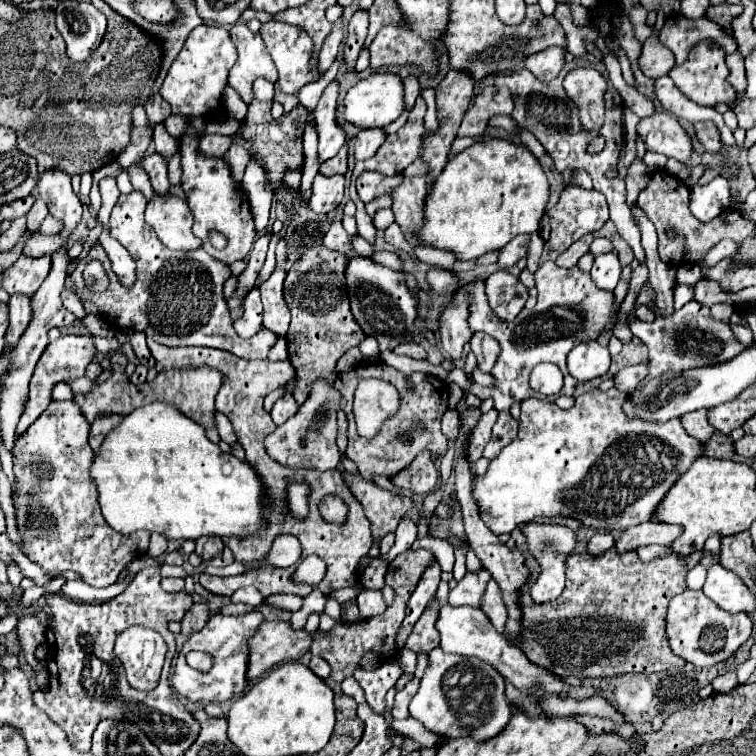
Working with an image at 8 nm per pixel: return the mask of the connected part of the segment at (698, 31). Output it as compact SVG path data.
M683 15L669 17L661 31L661 43L675 53L679 65L687 59L691 47L703 39L719 43L727 53L733 53L737 49L737 41L733 37L727 37L721 29L709 29L709 21L705 17L701 19L687 19Z

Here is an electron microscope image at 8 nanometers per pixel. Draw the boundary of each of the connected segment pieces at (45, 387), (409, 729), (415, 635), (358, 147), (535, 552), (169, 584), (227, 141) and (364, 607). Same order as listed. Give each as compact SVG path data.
M63 335L59 337L55 343L49 343L47 349L43 351L35 373L31 377L29 383L29 403L21 415L21 421L17 425L17 435L23 435L27 431L27 427L47 409L47 405L51 403L51 391L57 383L61 381L73 381L75 377L81 377L85 373L85 365L91 363L95 355L95 347L93 347L93 339L91 337L81 337L81 335Z
M413 717L393 719L391 727L395 729L397 735L401 735L401 737L405 737L405 739L413 739L413 741L417 741L417 743L423 745L423 747L435 747L435 745L439 745L439 743L445 741L443 737L439 737L439 735L435 735L435 733L429 733L429 731L427 731L417 719L413 719Z
M433 603L427 613L423 613L421 623L415 625L413 633L407 639L407 647L411 651L415 651L417 655L421 653L429 653L431 649L435 649L439 645L439 633L435 633L435 617L439 611L439 603Z
M363 129L357 133L355 137L355 149L353 155L357 161L361 159L371 159L377 149L383 145L385 141L385 133L381 129Z
M527 523L527 525L519 525L527 537L529 543L529 551L531 555L539 561L541 565L541 575L537 579L537 583L531 587L531 597L533 601L545 603L551 601L555 597L559 597L559 593L563 591L565 585L565 569L563 569L563 561L573 553L575 543L577 543L577 535L563 525L539 525L539 523Z
M173 577L162 578L161 587L167 592L179 592L185 587L185 579Z
M205 135L199 142L199 149L205 155L215 155L215 157L223 157L229 149L229 145L235 143L233 137L225 137L225 135Z
M365 589L363 593L359 593L357 605L361 609L361 619L359 621L381 615L387 609L387 605L383 601L383 593L381 591L371 591L371 589Z

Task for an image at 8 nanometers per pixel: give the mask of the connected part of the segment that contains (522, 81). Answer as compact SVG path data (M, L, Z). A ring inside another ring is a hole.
M579 59L567 63L559 77L553 79L551 83L543 83L539 81L533 73L529 73L527 69L519 69L511 75L501 75L497 77L497 85L507 85L513 93L513 101L515 101L515 109L513 109L513 119L523 127L527 129L529 133L533 133L539 143L545 147L545 151L551 155L553 163L555 163L555 169L561 173L563 169L583 169L591 175L593 179L593 189L603 193L607 197L607 203L609 203L609 213L611 213L611 221L615 223L615 229L617 233L631 245L635 257L639 261L645 261L645 251L641 247L641 233L631 217L631 209L627 207L625 203L625 181L621 177L615 177L615 179L607 179L605 177L605 171L617 163L619 159L619 151L623 147L623 99L621 95L613 89L611 81L609 81L609 75L607 75L607 69L601 69L601 75L607 79L607 93L605 93L605 123L599 131L583 131L581 125L579 125L579 115L577 115L577 105L573 105L573 101L565 95L565 89L561 85L563 77L571 71L571 69L577 69L577 67L583 67L583 63L579 63ZM597 135L603 135L607 145L601 153L597 155L589 155L585 153L585 147L589 145L589 141Z

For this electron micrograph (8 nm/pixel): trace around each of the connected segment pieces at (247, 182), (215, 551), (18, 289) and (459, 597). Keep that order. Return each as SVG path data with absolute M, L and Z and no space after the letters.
M251 159L247 163L245 177L243 177L241 185L251 201L255 227L257 227L257 231L263 231L269 225L269 209L271 209L273 193L267 187L267 173L257 159Z
M205 537L203 541L199 539L199 541L195 541L195 543L197 543L195 553L199 555L199 551L201 551L201 559L203 559L205 563L211 561L213 557L221 555L221 551L223 551L223 541L221 541L219 537Z
M21 255L7 271L3 271L3 289L13 295L21 293L27 297L33 297L41 283L45 281L47 273L51 269L51 257L39 257L31 259Z
M479 569L473 573L465 573L465 577L457 583L457 587L449 593L449 603L453 607L459 605L469 605L469 607L479 607L479 601L485 593L485 585L491 579L491 575L487 573L487 569Z

